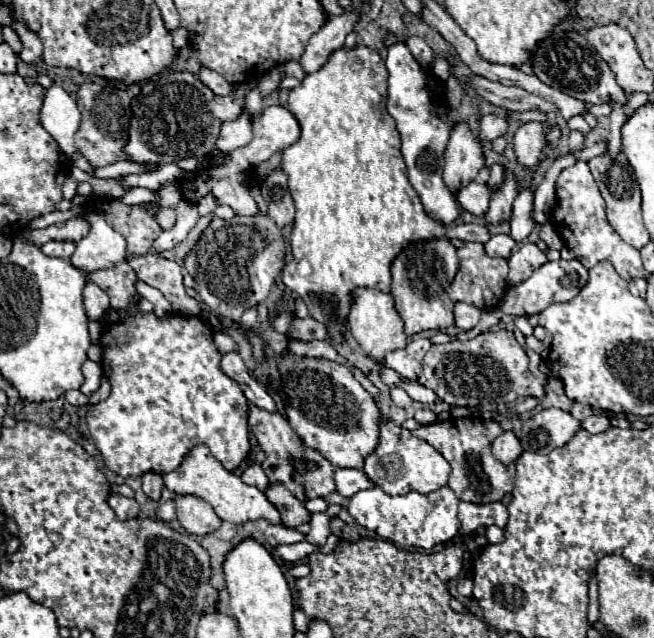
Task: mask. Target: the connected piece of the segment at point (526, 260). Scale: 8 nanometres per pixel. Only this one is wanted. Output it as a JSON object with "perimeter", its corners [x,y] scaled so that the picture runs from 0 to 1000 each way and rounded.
{"perimeter":[[[801,381],[789,393],[783,393],[783,400],[777,406],[780,425],[777,425],[774,440],[780,447],[792,447],[801,437],[807,437],[813,431],[813,425],[823,422],[826,415],[832,415],[835,409],[838,409],[835,400],[817,381]]]}

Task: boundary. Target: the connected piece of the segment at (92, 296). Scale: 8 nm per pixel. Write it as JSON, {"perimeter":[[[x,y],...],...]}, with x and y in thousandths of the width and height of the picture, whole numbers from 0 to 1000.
{"perimeter":[[[141,440],[128,450],[128,484],[138,503],[156,503],[159,494],[168,487],[165,462]]]}

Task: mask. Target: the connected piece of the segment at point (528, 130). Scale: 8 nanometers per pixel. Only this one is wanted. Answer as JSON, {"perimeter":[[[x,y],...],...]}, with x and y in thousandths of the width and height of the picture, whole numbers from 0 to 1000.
{"perimeter":[[[823,190],[798,193],[786,212],[786,237],[798,259],[817,262],[832,234],[832,202]]]}

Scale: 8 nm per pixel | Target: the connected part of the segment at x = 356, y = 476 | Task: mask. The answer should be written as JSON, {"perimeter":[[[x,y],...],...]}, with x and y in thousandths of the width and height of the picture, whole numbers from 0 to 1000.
{"perimeter":[[[514,735],[511,757],[514,757],[514,773],[520,773],[523,779],[538,779],[547,770],[572,763],[572,757],[547,735]]]}

